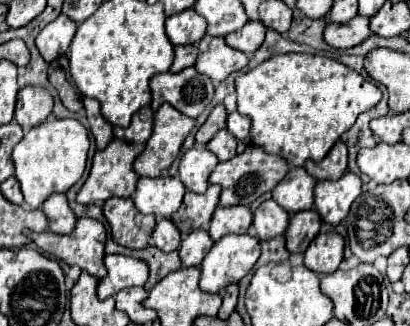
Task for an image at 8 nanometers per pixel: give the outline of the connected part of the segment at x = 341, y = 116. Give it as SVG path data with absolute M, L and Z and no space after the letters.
M281 54L261 62L257 68L237 76L237 106L239 114L251 118L251 142L263 146L269 154L283 156L291 166L303 166L305 160L321 160L331 146L347 132L357 116L371 110L381 100L381 90L377 84L365 80L353 68L319 54Z

